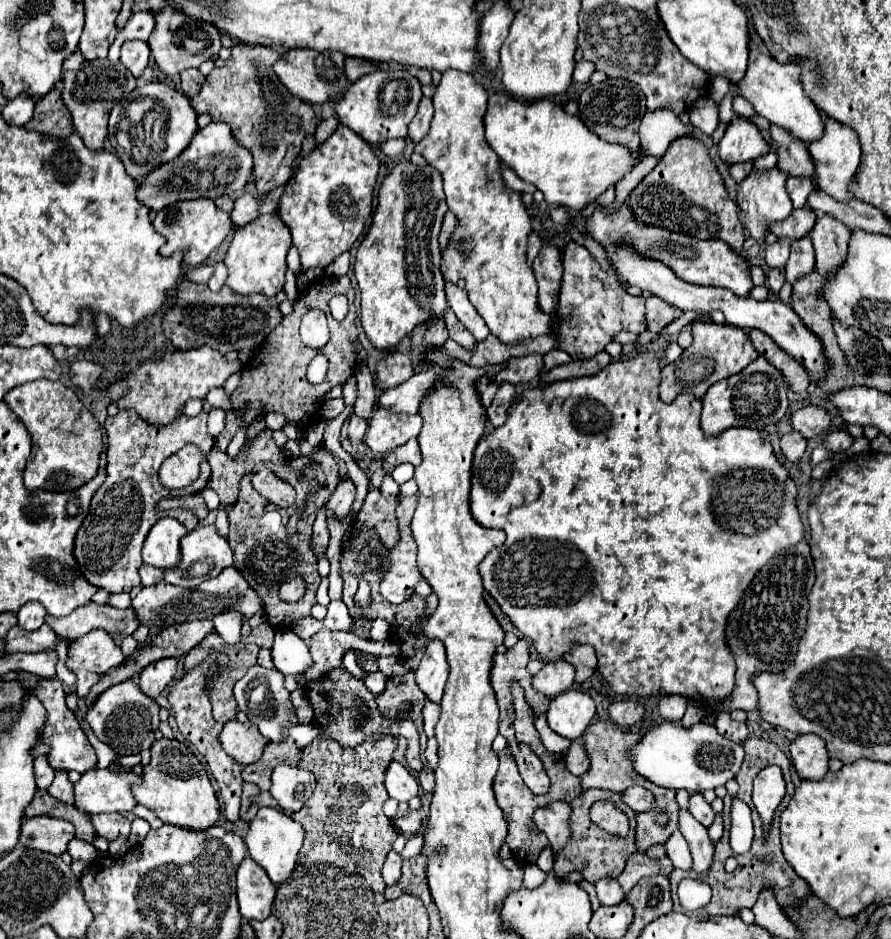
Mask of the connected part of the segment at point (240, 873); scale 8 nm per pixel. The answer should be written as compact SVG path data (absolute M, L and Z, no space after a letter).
M245 857L237 869L237 901L239 911L247 919L263 921L271 915L271 905L277 893L277 885L251 861Z

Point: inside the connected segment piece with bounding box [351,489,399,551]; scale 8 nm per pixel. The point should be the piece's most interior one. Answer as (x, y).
(378, 513)

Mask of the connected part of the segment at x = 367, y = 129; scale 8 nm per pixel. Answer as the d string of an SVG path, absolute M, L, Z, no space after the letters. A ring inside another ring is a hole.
M389 69L389 71L373 71L357 79L347 93L337 101L335 113L343 125L355 131L369 145L377 145L385 139L405 139L407 125L417 113L417 105L421 101L421 85L417 77L413 77L407 69ZM397 75L405 75L397 79Z

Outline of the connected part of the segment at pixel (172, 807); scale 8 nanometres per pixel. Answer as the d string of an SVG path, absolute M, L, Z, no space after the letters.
M159 739L151 747L151 763L143 769L141 783L133 789L135 799L151 809L163 823L185 827L191 831L205 831L219 821L221 805L215 797L207 771L187 753L187 749L171 739Z

